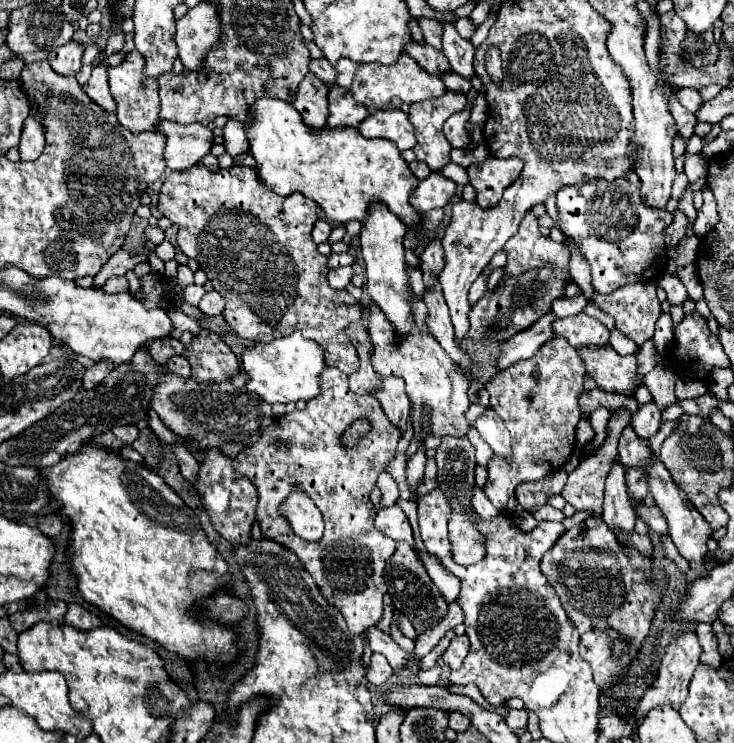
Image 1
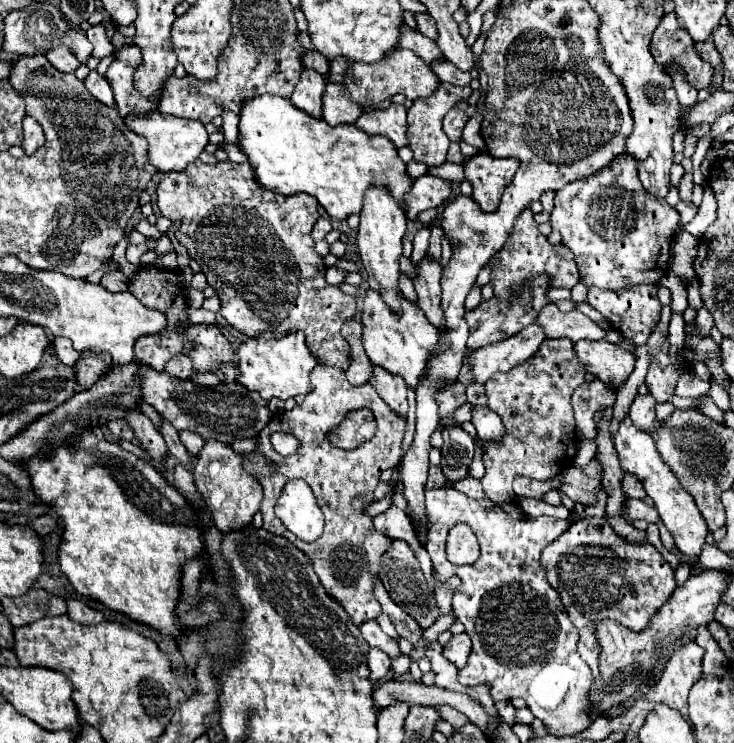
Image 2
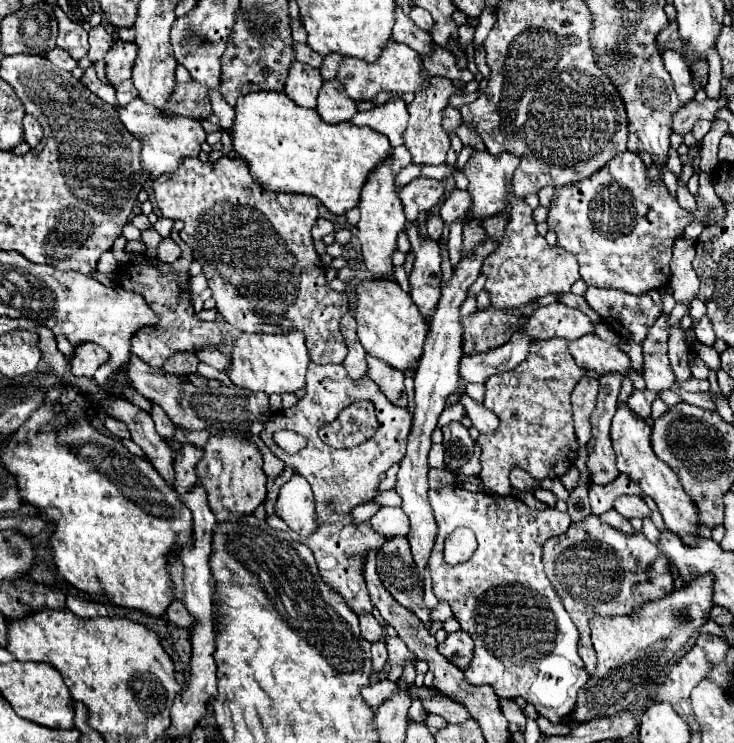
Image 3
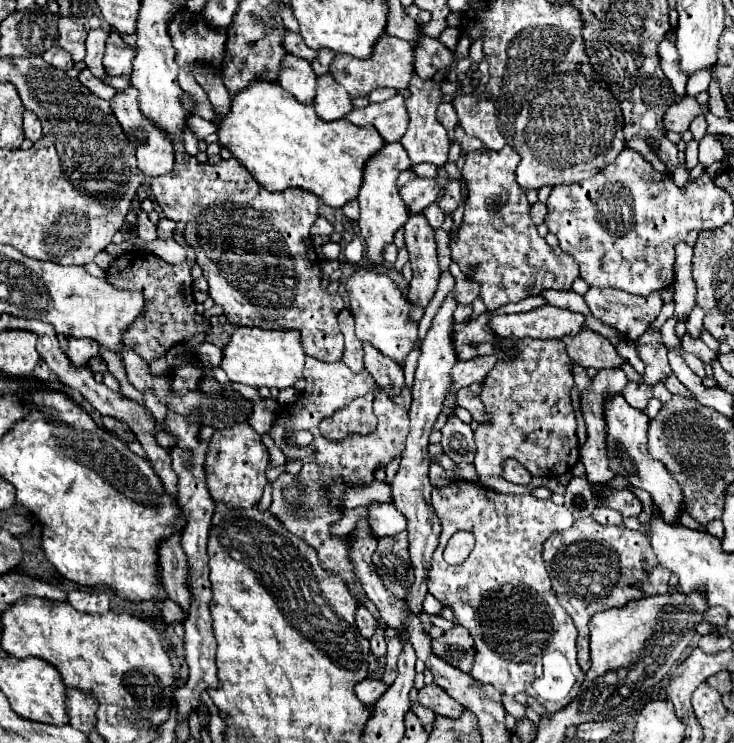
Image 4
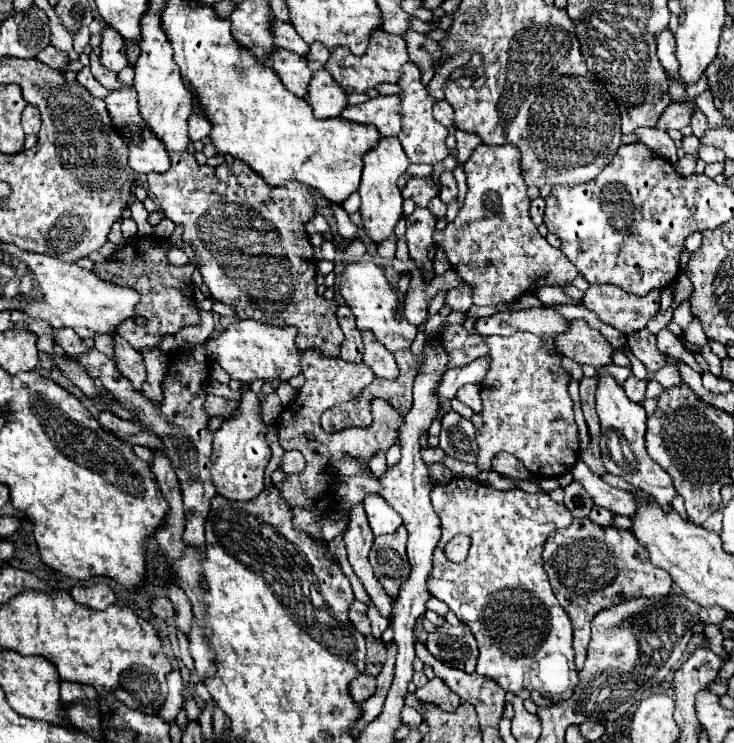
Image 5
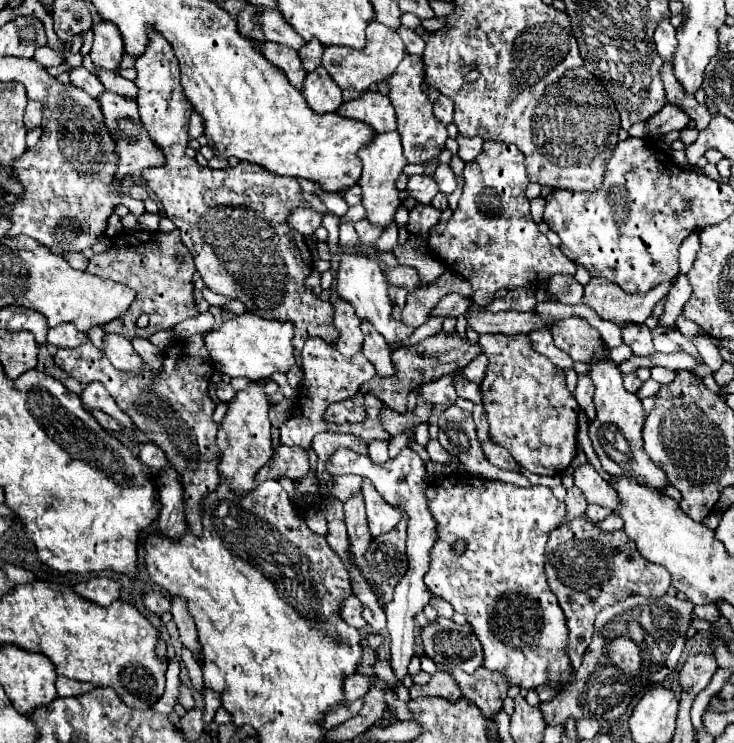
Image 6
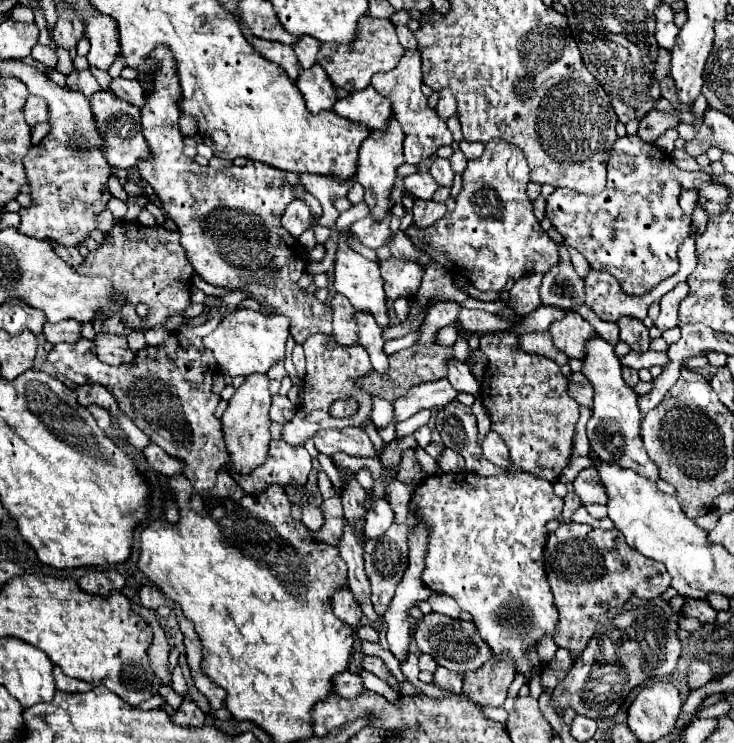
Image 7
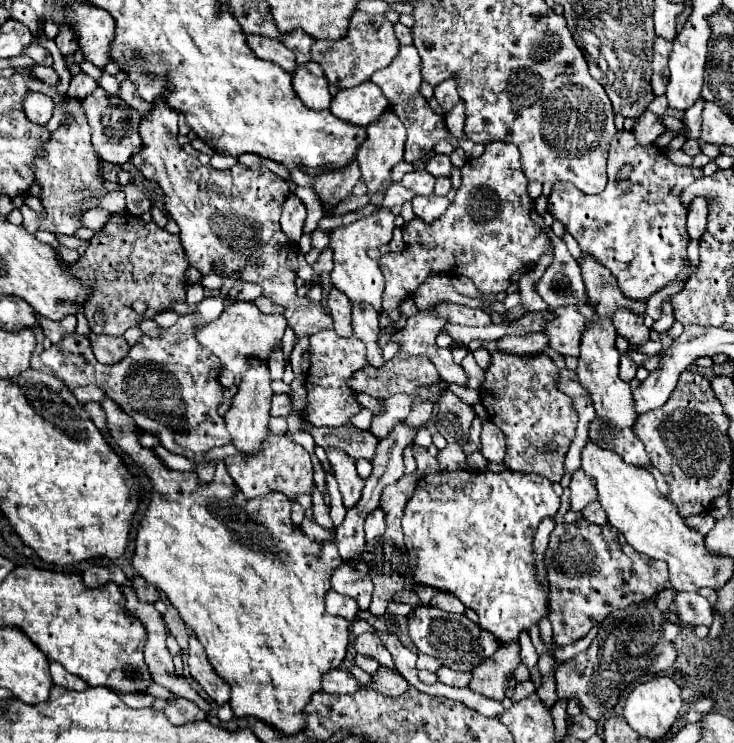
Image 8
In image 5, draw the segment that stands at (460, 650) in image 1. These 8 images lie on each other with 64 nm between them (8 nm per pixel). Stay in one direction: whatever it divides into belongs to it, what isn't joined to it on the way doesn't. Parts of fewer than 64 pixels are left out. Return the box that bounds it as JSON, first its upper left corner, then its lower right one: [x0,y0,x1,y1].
[426,622,478,674]

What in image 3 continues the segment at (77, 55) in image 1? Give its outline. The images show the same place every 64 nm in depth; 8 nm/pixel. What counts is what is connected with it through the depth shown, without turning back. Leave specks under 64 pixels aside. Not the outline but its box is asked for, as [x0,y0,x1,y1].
[46,48,78,72]

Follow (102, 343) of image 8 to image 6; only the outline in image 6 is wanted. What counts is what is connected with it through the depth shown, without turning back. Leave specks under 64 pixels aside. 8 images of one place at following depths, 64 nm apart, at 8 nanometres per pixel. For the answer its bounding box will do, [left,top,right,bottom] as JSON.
[102,334,142,374]

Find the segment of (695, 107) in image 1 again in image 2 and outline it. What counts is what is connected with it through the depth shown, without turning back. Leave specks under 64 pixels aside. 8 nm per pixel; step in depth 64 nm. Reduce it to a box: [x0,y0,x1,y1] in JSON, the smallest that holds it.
[672,66,698,108]

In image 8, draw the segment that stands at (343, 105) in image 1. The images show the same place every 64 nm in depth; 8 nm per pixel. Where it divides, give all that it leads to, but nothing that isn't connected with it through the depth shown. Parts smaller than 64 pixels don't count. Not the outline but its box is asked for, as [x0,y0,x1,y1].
[292,62,330,110]

